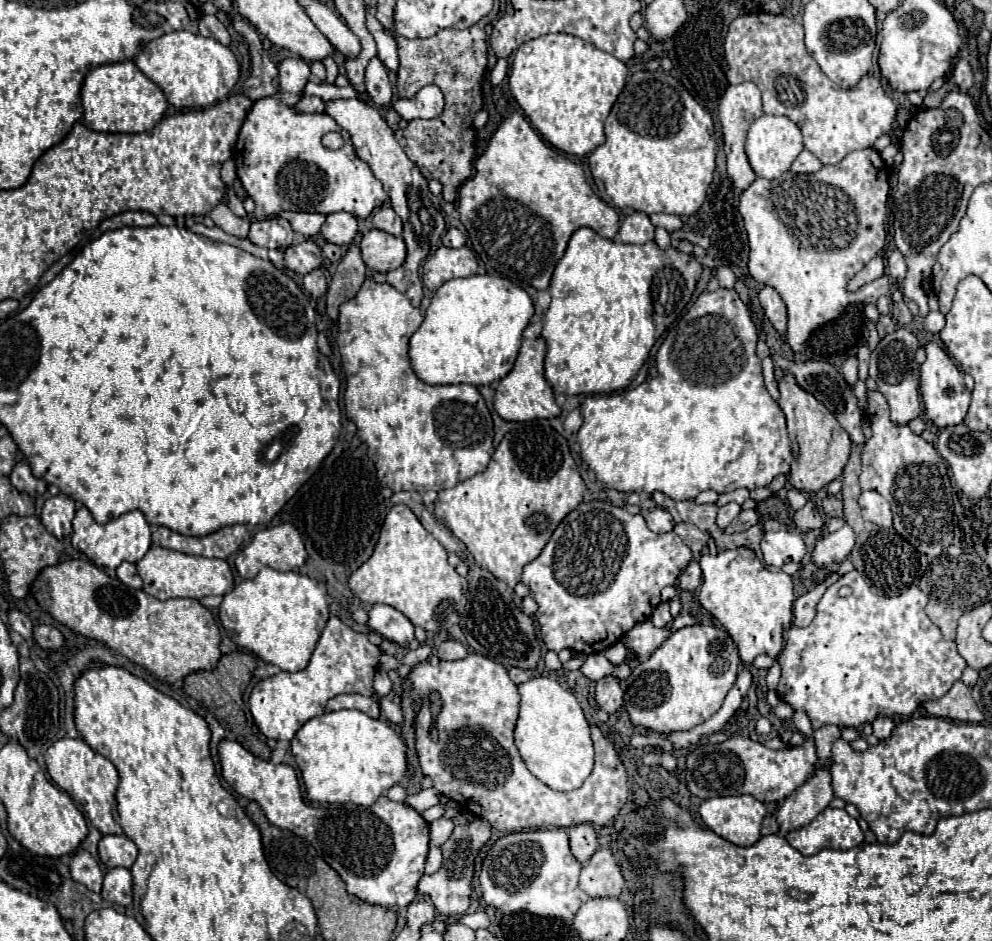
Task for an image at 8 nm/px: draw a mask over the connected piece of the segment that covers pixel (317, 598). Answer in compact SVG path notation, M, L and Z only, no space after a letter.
M261 568L251 580L243 580L219 606L219 620L227 636L257 654L261 660L285 672L299 672L309 664L317 640L327 624L329 606L325 584L297 572Z

